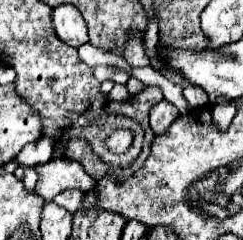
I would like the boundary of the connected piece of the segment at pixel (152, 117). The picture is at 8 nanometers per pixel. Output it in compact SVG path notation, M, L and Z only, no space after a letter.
M163 99L163 101L159 101L151 109L151 113L149 113L149 125L155 131L155 135L159 135L159 133L165 133L171 127L171 121L175 121L175 117L179 117L177 107L173 103L169 103L169 101Z

